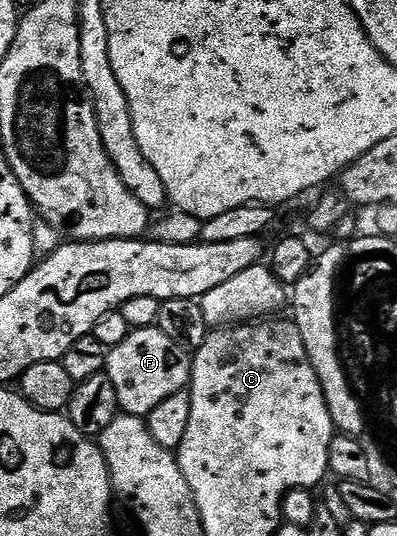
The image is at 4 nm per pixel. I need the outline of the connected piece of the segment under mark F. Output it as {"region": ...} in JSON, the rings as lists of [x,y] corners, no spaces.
{"region":[[[154,326],[130,331],[119,346],[108,349],[104,373],[111,378],[111,386],[115,386],[118,409],[127,416],[147,418],[159,402],[167,402],[171,394],[188,389],[193,378],[193,362],[183,346],[175,346],[167,334]]]}

